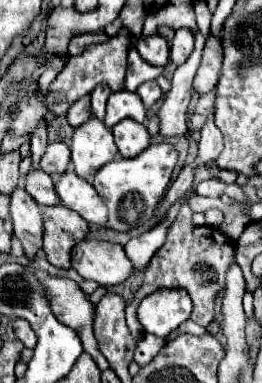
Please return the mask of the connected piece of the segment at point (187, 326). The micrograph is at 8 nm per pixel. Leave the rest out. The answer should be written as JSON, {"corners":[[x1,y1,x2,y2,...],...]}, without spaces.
{"corners":[[191,319,183,322,177,330,173,331,169,336,167,336,166,340,171,340,171,338,175,338,177,334,181,333,189,333,195,335,201,335,206,332,206,328,198,325,197,323,193,322]]}

